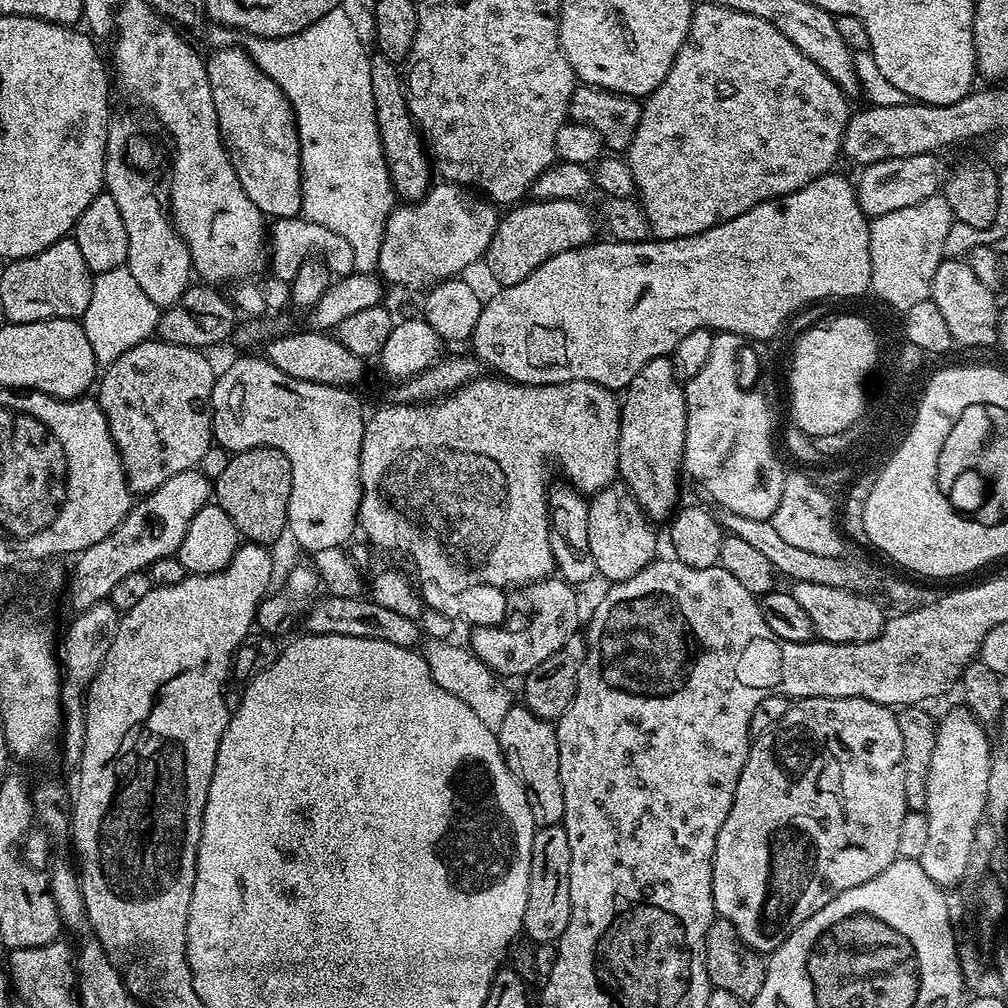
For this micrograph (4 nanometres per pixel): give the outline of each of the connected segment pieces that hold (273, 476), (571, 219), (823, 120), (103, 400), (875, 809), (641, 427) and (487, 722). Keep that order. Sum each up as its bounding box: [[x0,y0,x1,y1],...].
[[214,446,292,546],[486,200,596,286],[626,2,850,240],[98,338,218,494],[712,696,909,954],[618,356,686,522],[422,639,514,734]]

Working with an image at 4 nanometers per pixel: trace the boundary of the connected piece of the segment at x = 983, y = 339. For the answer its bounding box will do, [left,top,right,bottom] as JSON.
[931,258,998,348]

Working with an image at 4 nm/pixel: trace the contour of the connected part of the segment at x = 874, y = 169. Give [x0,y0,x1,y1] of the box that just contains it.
[855,152,946,218]

